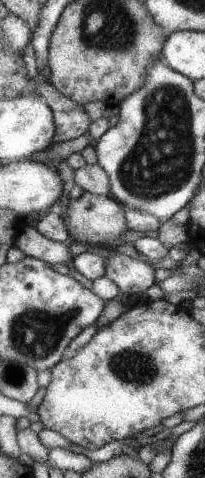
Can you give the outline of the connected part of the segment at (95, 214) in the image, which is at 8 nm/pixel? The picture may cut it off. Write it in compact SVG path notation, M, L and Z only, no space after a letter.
M84 191L80 196L70 197L63 212L62 220L68 229L68 234L81 243L103 243L118 238L128 229L123 220L123 208L108 195L94 195Z

